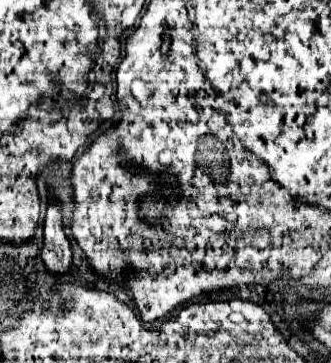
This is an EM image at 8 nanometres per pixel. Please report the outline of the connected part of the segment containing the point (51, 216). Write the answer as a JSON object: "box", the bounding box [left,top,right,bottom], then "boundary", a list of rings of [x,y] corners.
{"box":[41,202,71,276],"boundary":[[[51,202],[47,208],[45,218],[45,242],[41,250],[43,264],[49,274],[53,276],[65,276],[71,270],[71,246],[61,226],[61,208]]]}

